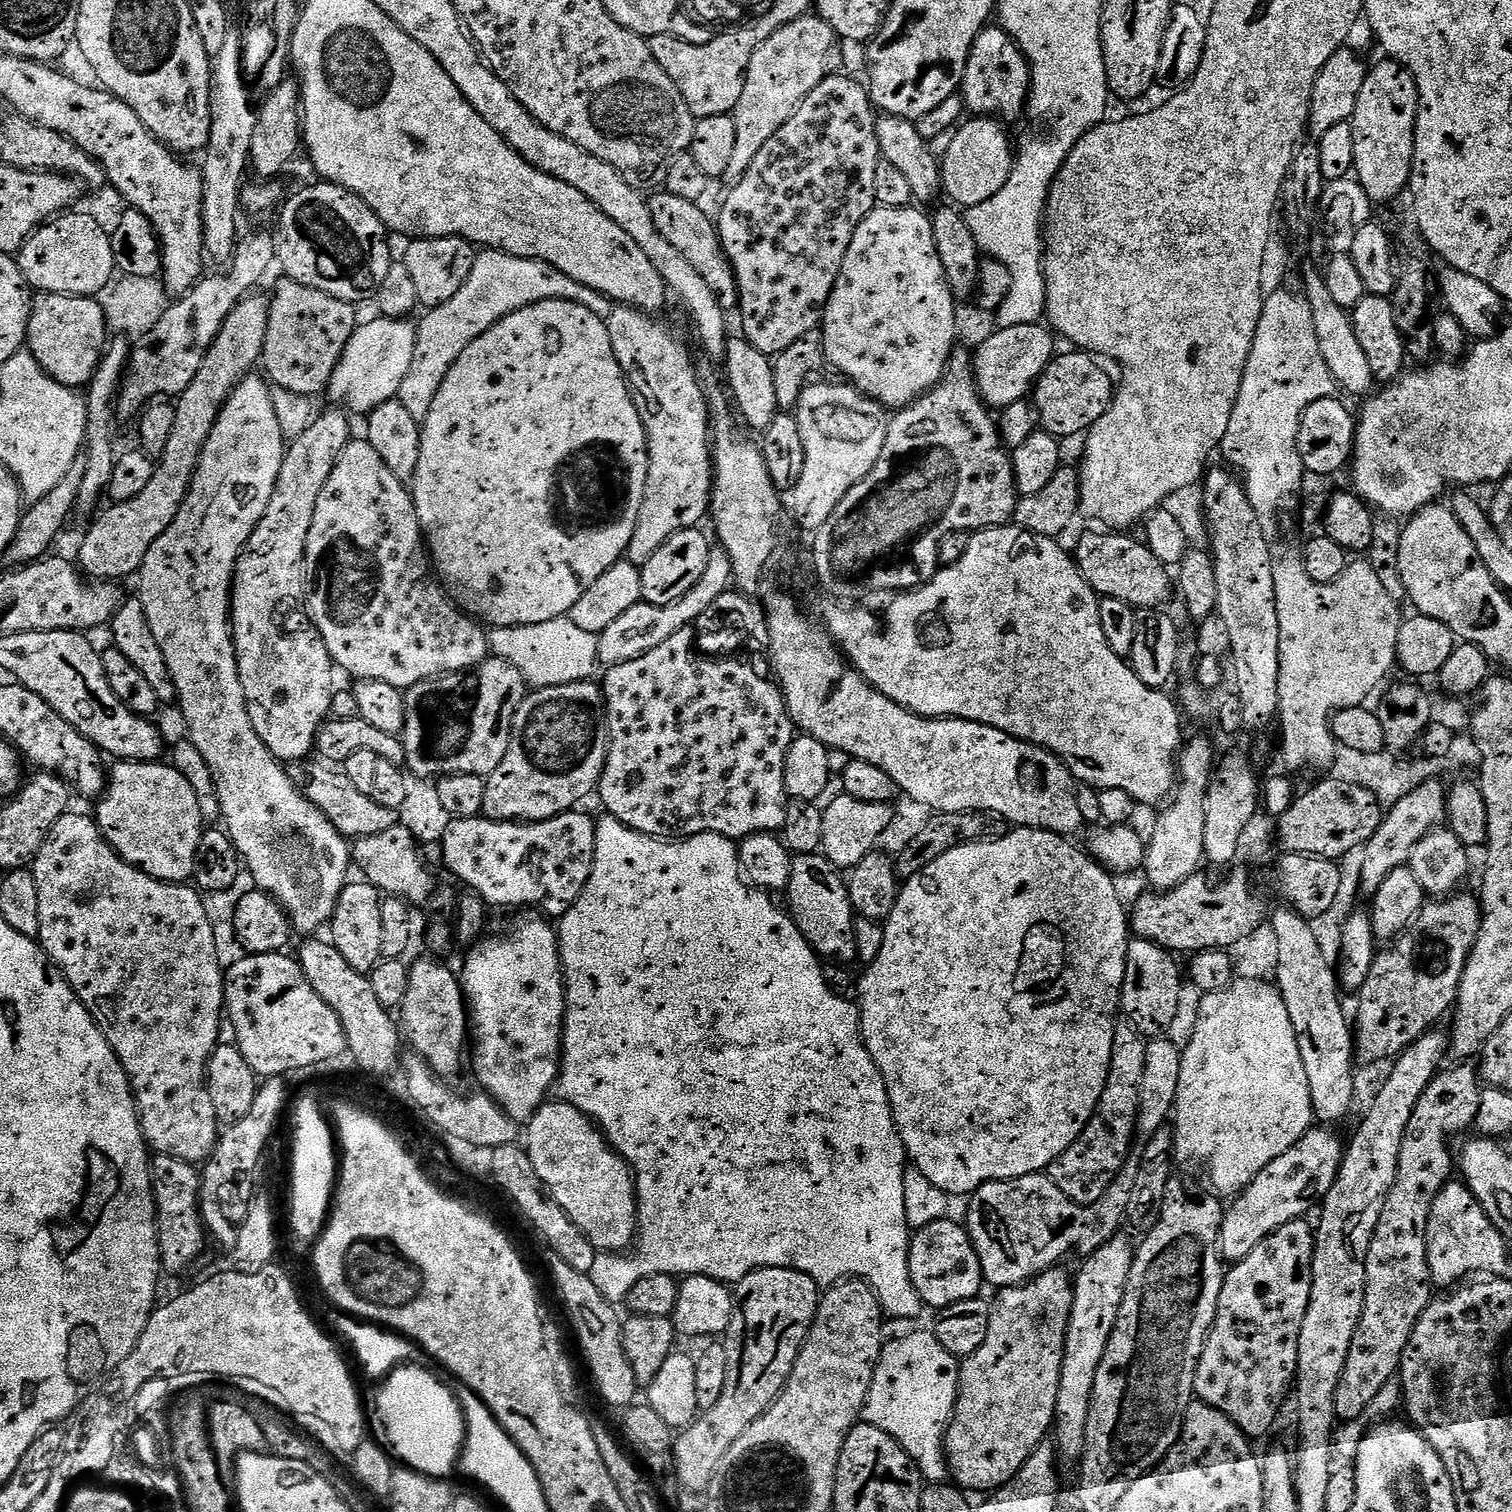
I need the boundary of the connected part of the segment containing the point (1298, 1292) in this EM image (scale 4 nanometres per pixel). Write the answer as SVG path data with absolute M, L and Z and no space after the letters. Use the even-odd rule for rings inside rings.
M1301 1218L1282 1225L1227 1269L1218 1296L1217 1316L1193 1369L1195 1397L1221 1410L1250 1440L1262 1437L1271 1428L1278 1414L1277 1407L1295 1377L1298 1334L1310 1302L1312 1250L1316 1245L1313 1225L1306 1221Z

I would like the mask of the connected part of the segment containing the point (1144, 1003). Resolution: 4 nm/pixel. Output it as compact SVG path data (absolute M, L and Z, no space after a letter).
M1139 938L1129 939L1128 956L1125 958L1125 978L1118 993L1118 1008L1133 1028L1146 1034L1151 1028L1160 1028L1176 1016L1180 1008L1180 968L1176 965L1177 957L1167 948L1159 948L1154 942Z

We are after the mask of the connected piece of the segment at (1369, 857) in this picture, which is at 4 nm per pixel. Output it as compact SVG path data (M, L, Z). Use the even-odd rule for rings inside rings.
M1429 778L1421 782L1415 790L1410 791L1390 808L1383 815L1383 820L1375 830L1375 834L1361 849L1360 890L1366 898L1375 895L1392 871L1409 863L1411 853L1420 840L1445 823L1447 795L1444 793L1444 788L1441 788L1435 780Z

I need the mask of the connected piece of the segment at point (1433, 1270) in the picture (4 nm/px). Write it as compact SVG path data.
M1449 1182L1444 1185L1432 1202L1428 1214L1427 1249L1430 1280L1440 1290L1448 1290L1461 1282L1467 1281L1471 1272L1476 1274L1500 1274L1508 1264L1508 1248L1506 1237L1496 1229L1496 1225L1482 1210L1482 1206L1474 1199L1472 1192L1460 1182Z

